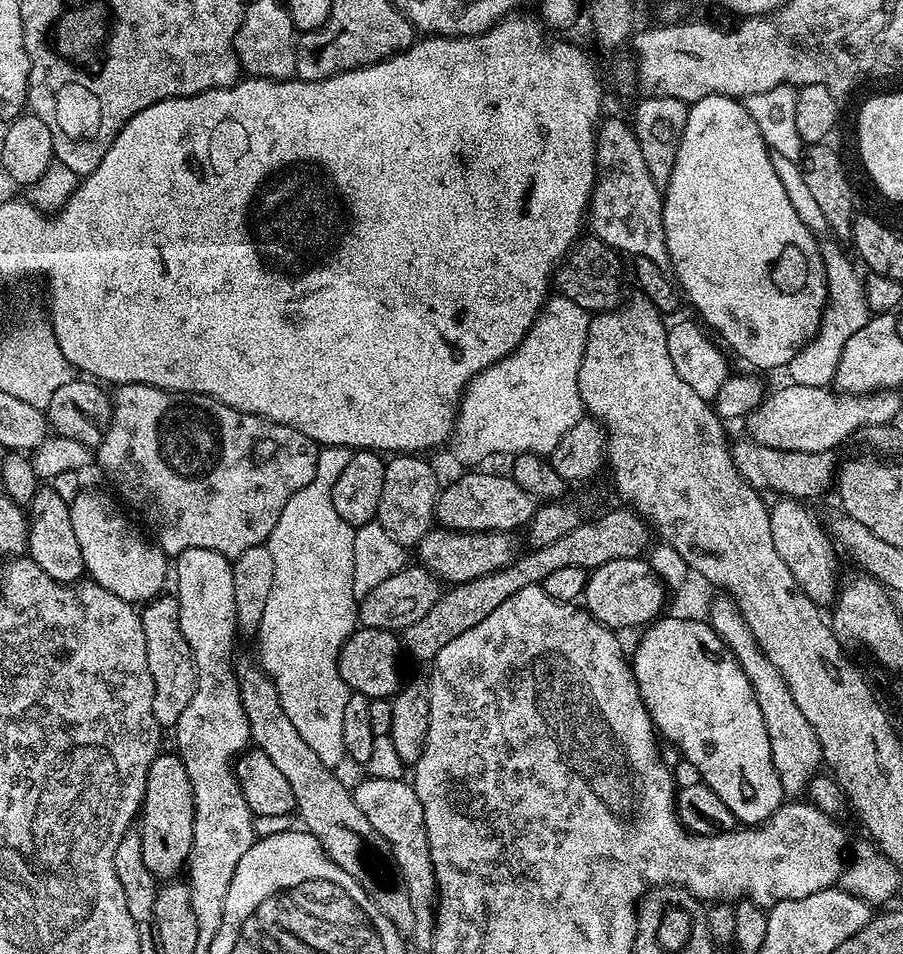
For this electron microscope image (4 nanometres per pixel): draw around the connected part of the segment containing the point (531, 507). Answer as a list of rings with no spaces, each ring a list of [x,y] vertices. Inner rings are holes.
[[[468,470],[453,484],[445,483],[436,498],[435,519],[458,532],[512,532],[523,529],[538,507],[537,501],[512,481],[511,475],[495,476],[484,470]]]

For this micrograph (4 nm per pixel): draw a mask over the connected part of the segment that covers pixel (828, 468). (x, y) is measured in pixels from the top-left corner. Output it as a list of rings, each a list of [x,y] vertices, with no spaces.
[[[743,438],[731,445],[732,461],[738,474],[744,477],[751,488],[760,490],[773,488],[780,492],[781,497],[808,502],[811,496],[816,496],[820,488],[833,483],[834,464],[832,468],[832,452],[783,452],[770,446],[762,446],[751,438]]]

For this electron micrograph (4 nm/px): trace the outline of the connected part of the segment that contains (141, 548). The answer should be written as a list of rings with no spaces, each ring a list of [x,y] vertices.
[[[82,490],[68,505],[70,522],[74,522],[74,535],[78,537],[78,547],[82,550],[85,573],[95,584],[110,590],[110,594],[118,594],[118,598],[128,604],[140,606],[165,591],[164,579],[170,576],[170,560],[159,544],[147,535],[144,537],[124,517],[119,508],[121,505],[109,496],[104,492]]]

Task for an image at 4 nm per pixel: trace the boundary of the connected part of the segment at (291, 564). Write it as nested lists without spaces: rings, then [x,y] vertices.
[[[346,446],[321,447],[318,454],[318,466],[314,466],[314,478],[310,482],[310,486],[302,486],[302,490],[298,490],[298,494],[294,494],[294,498],[290,498],[290,502],[286,502],[282,514],[278,514],[278,522],[266,541],[267,548],[274,560],[273,586],[270,588],[269,598],[266,601],[266,608],[263,611],[261,624],[258,629],[258,637],[260,636],[260,656],[258,655],[258,660],[259,663],[264,665],[265,672],[274,682],[274,686],[278,690],[278,698],[282,698],[282,710],[286,710],[286,718],[290,718],[290,722],[294,722],[294,727],[298,729],[298,734],[302,734],[306,746],[310,746],[310,750],[314,750],[314,754],[318,754],[318,758],[322,758],[324,765],[333,770],[339,769],[339,764],[345,763],[346,760],[344,743],[342,742],[342,717],[346,710],[350,689],[346,686],[346,682],[342,682],[340,677],[338,658],[340,657],[342,646],[358,627],[358,597],[354,590],[354,534],[356,529],[351,528],[346,522],[342,522],[338,510],[334,510],[332,487],[334,482],[338,482],[338,477],[342,475],[342,470],[346,470],[352,453],[353,449]]]

